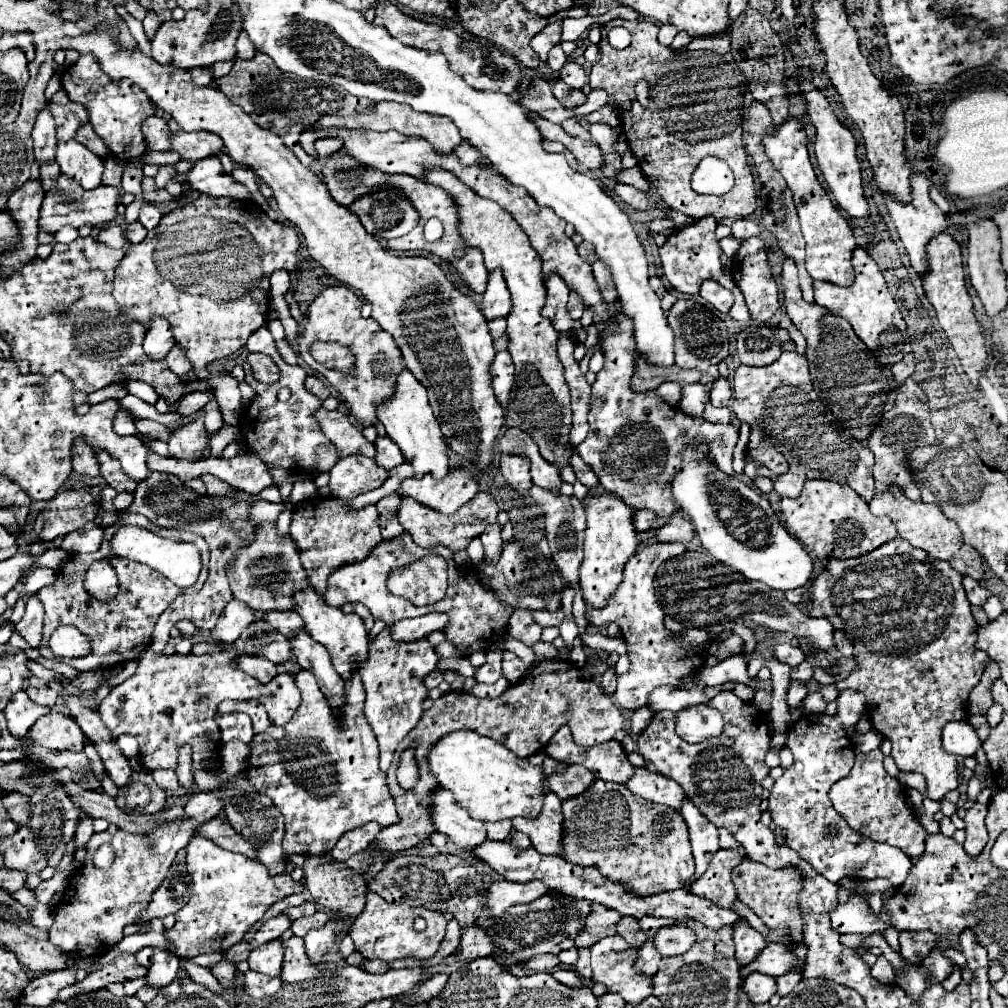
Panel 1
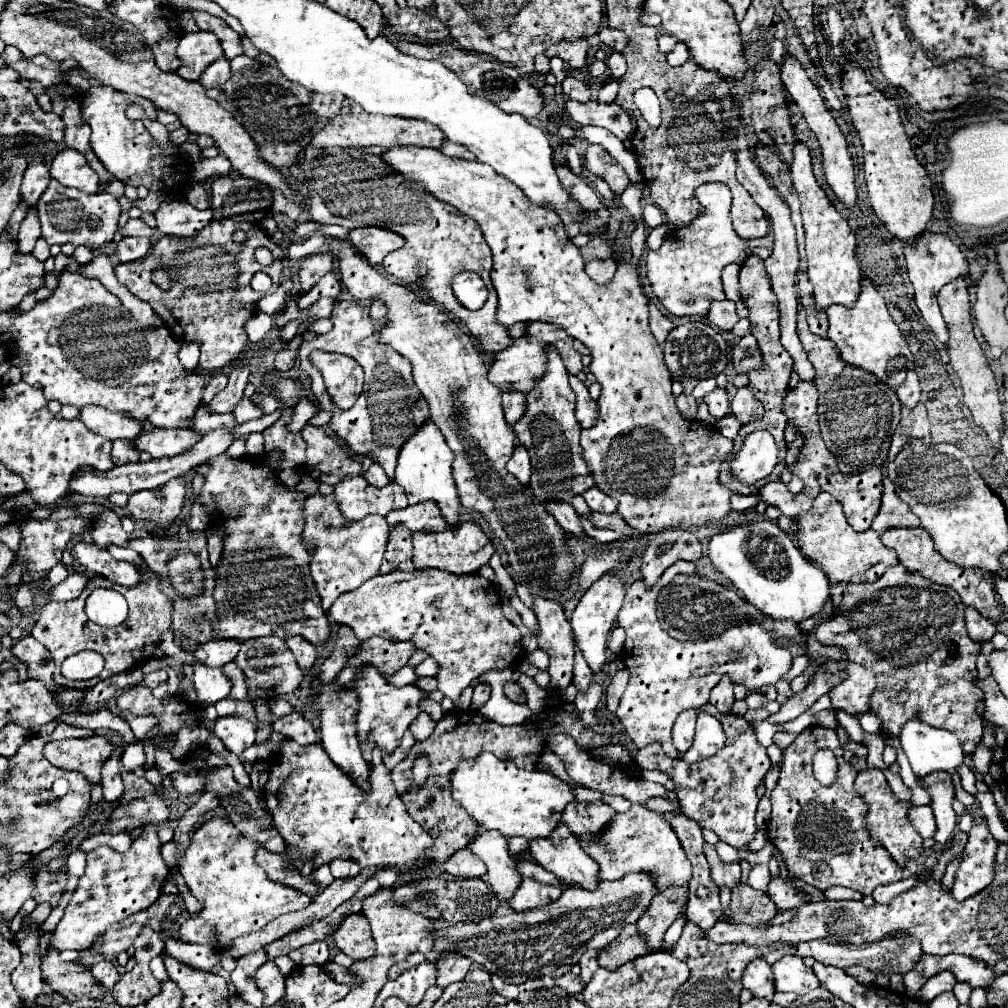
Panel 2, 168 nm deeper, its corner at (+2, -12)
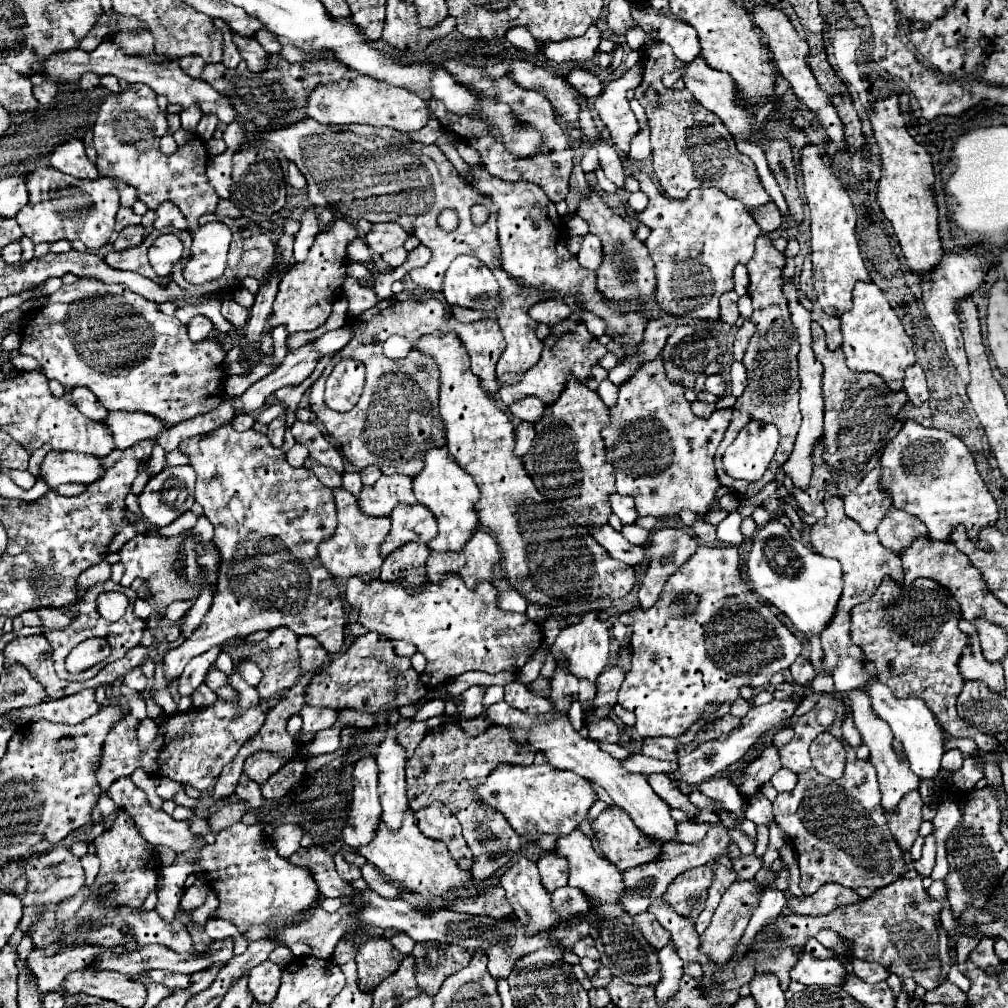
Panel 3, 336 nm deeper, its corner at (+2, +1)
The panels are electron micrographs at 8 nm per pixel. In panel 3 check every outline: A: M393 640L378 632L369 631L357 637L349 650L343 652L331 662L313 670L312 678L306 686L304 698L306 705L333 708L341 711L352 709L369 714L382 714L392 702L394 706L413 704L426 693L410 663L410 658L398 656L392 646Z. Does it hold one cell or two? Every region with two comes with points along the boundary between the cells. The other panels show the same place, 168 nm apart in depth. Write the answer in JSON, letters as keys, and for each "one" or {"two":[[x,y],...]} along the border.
{"A":"one"}

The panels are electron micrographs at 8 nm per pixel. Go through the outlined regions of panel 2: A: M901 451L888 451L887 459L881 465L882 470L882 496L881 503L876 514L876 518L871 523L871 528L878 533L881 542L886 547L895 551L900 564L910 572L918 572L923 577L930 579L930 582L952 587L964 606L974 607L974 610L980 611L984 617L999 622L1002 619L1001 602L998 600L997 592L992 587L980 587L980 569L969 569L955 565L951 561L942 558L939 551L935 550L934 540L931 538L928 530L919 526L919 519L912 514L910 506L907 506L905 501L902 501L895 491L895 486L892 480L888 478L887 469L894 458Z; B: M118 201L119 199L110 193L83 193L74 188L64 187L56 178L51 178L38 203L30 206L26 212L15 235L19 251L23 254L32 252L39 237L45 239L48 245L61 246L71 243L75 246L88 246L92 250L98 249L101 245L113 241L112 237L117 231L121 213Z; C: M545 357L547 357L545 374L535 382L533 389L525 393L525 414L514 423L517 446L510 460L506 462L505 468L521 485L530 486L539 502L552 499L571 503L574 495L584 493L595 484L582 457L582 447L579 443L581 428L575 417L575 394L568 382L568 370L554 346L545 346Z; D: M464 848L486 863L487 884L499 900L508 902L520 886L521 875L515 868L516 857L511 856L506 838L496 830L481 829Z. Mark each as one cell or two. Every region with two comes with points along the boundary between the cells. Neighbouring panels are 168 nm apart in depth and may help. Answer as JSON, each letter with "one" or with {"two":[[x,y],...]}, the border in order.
{"A":{"two":[[918,526],[892,526],[879,536]]},"B":{"two":[[37,204],[38,220],[41,236]]},"C":{"two":[[517,444],[521,444],[527,450],[531,466],[529,485]]},"D":"one"}

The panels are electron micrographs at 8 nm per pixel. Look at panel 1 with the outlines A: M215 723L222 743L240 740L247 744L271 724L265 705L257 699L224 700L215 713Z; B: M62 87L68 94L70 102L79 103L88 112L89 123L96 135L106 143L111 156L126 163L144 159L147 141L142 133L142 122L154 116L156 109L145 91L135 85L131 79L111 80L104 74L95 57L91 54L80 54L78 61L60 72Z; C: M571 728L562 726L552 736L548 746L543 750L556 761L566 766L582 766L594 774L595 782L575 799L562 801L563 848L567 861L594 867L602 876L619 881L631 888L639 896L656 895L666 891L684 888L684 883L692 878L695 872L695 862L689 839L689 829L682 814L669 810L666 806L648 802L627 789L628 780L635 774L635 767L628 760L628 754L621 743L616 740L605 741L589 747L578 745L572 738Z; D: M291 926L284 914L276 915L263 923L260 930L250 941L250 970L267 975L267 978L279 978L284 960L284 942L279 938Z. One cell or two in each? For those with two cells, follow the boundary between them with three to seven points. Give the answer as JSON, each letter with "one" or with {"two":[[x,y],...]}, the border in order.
{"A":{"two":[[217,712],[240,711],[246,713],[251,721],[254,734]]},"B":"one","C":{"two":[[595,780],[611,781],[626,786]]},"D":{"two":[[278,939],[275,938],[265,942],[250,951]]}}

